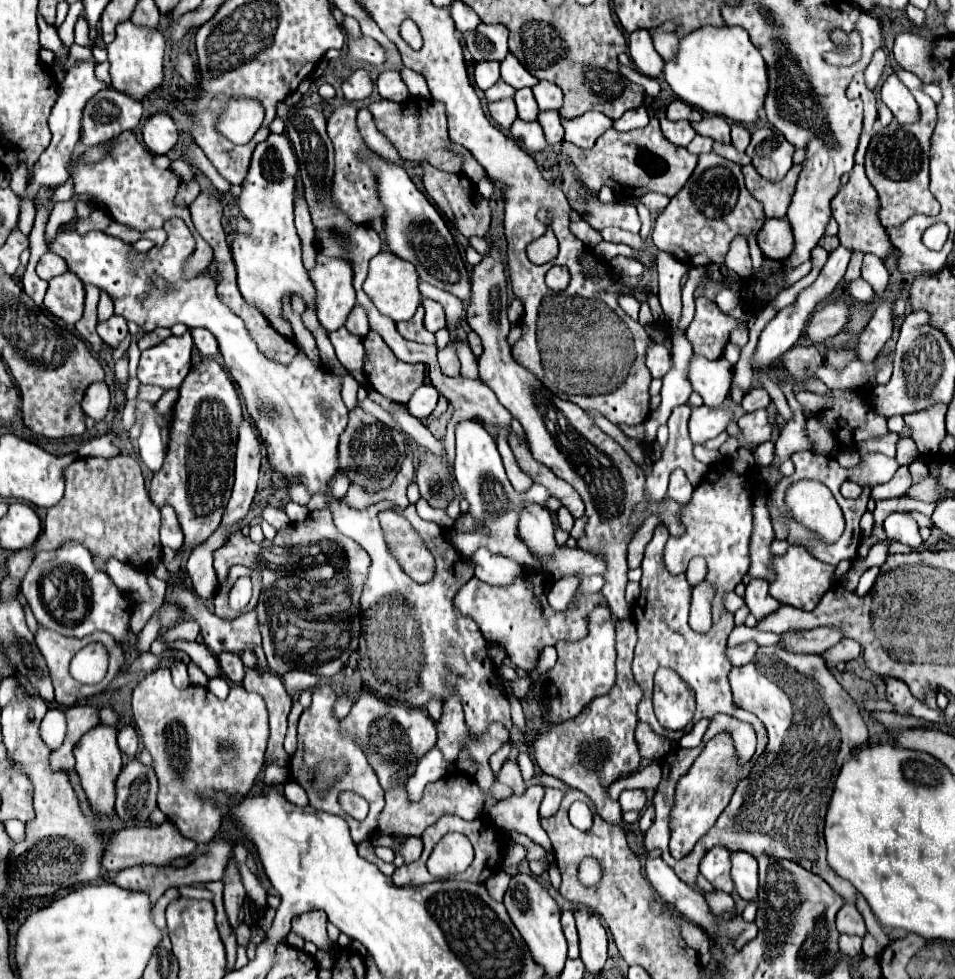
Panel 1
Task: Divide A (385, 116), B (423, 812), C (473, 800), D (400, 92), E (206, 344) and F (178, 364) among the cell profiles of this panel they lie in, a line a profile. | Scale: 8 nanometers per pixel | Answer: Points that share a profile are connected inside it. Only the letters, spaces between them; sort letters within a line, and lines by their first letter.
A
B C
D
E
F

